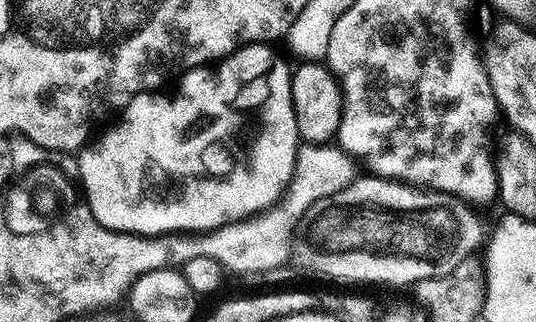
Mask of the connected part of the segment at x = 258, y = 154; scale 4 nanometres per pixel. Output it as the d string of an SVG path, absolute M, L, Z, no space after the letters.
M265 43L239 46L234 49L231 56L225 56L213 66L203 66L194 68L191 72L185 72L176 84L178 96L162 96L166 94L153 92L138 94L129 106L122 109L120 113L122 121L115 128L108 129L98 141L95 139L93 142L87 143L86 147L77 153L77 179L82 180L82 188L86 191L84 204L90 209L96 222L100 222L106 228L111 228L114 232L128 232L131 236L155 238L167 234L211 232L215 228L223 228L226 224L243 221L274 207L282 199L283 192L290 184L294 159L300 147L300 137L292 106L291 65L286 65L270 48L273 47L267 46Z

